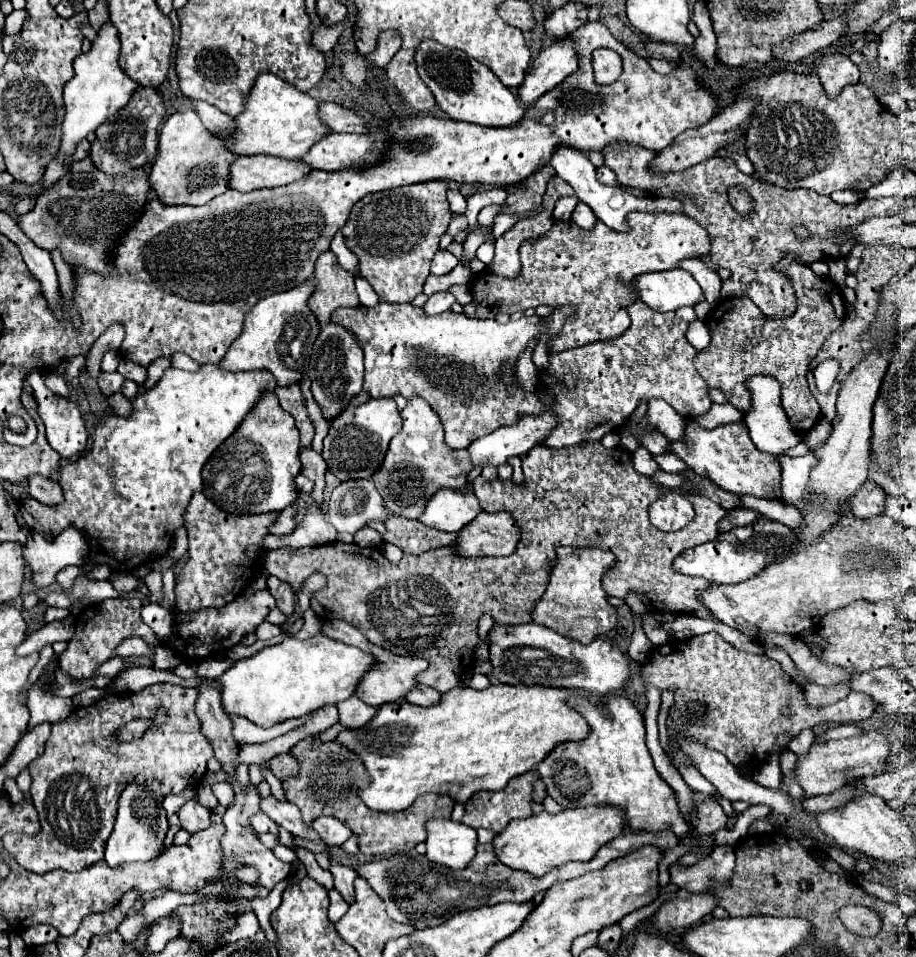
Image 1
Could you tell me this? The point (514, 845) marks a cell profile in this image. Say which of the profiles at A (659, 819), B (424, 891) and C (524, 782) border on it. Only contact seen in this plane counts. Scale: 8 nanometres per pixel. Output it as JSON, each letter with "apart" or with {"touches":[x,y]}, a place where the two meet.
{"A":{"touches":[602,804]},"B":{"touches":[556,867]},"C":{"touches":[513,819]}}

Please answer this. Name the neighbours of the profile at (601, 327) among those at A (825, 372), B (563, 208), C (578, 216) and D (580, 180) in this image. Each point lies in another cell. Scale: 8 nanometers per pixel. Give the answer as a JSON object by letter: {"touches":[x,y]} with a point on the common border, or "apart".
{"A":"apart","B":{"touches":[562,219]},"C":{"touches":[581,226]},"D":{"touches":[635,211]}}

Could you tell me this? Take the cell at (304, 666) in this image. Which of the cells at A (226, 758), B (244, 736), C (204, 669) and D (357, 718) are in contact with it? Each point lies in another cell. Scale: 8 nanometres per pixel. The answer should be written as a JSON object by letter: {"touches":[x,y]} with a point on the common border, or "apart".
{"A":{"touches":[221,705]},"B":{"touches":[272,725]},"C":{"touches":[225,670]},"D":{"touches":[345,699]}}

